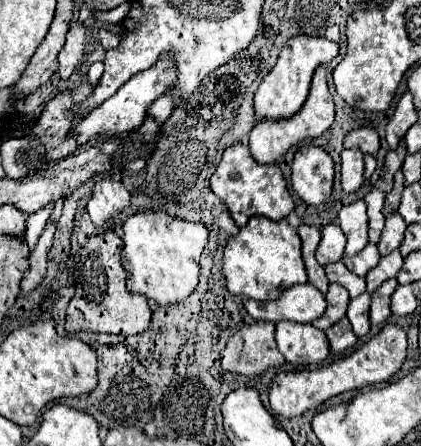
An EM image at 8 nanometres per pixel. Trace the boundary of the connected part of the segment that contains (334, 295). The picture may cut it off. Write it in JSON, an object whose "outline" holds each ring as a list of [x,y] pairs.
{"outline":[[[332,283],[328,293],[326,293],[326,301],[328,301],[328,307],[326,307],[324,315],[318,317],[318,321],[312,321],[312,325],[318,327],[318,329],[328,329],[330,325],[334,325],[338,319],[344,317],[348,301],[350,301],[350,295],[346,293],[346,289],[342,285],[334,285]]]}

